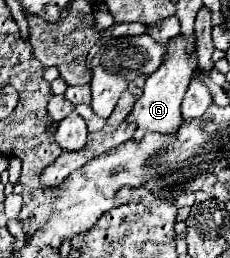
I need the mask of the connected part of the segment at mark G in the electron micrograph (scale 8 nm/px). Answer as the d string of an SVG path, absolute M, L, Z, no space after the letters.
M178 34L174 38L168 40L168 44L164 46L166 54L162 58L160 68L156 70L156 74L152 74L146 84L144 84L144 94L138 98L138 102L134 104L132 112L128 114L128 122L136 122L136 132L134 132L134 140L140 140L146 132L176 132L182 124L182 114L180 114L180 104L184 98L184 92L188 88L188 80L192 76L192 72L198 66L196 60L196 36L184 36Z

